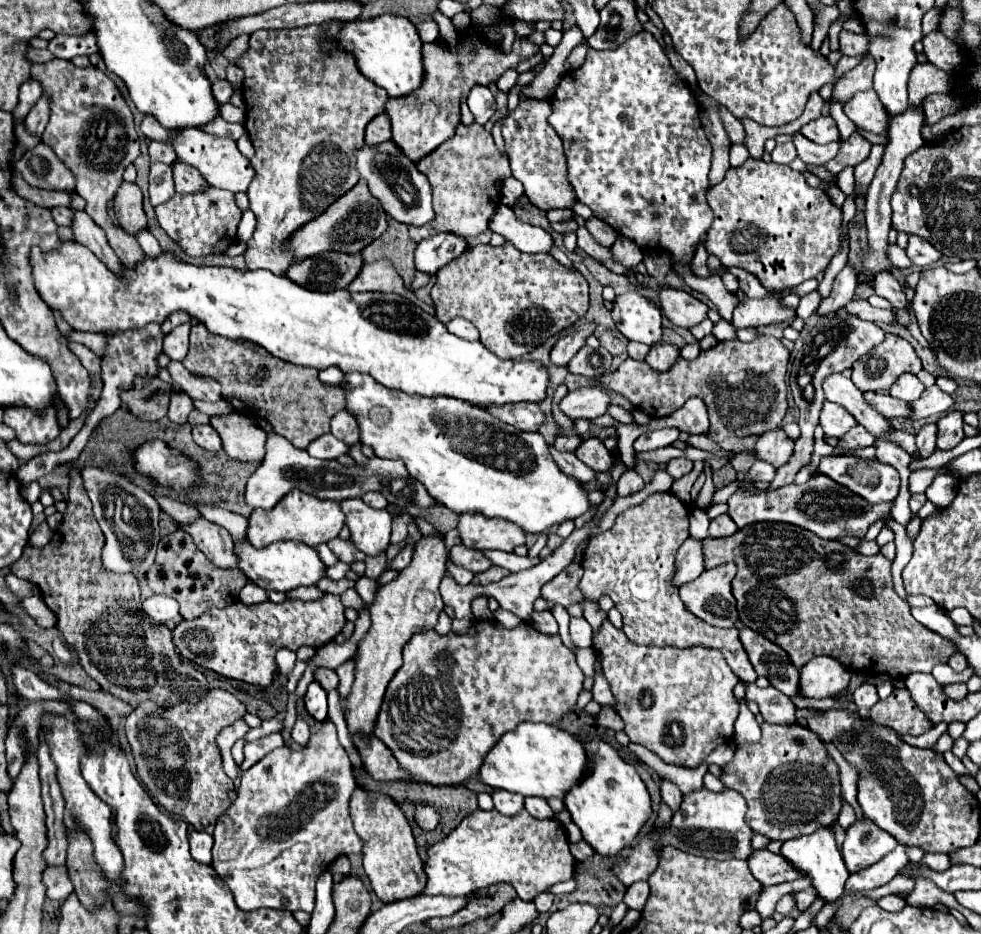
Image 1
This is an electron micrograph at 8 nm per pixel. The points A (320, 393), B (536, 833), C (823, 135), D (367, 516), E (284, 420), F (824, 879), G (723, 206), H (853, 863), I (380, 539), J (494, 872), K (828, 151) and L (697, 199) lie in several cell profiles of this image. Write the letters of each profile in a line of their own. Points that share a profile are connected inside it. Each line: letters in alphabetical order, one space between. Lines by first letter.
A E
B J
C
D I
F
G
H
K
L

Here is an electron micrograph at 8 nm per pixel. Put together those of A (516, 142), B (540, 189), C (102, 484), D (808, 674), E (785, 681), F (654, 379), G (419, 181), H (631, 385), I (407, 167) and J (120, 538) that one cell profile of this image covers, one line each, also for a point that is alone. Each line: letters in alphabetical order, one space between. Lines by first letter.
A B
C J
D
E
F H
G I

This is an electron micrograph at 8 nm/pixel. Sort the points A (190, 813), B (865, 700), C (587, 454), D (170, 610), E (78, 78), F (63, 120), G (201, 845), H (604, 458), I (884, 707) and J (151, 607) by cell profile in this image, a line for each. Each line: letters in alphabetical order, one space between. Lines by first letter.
A
B
C H
D J
E F
G
I

